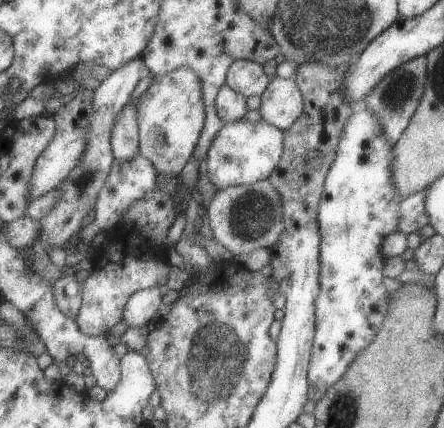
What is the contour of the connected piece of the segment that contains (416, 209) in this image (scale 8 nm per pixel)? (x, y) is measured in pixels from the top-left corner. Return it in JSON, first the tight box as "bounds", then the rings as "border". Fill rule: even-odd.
{"bounds":[396,190,427,236],"border":[[[424,190],[401,198],[397,215],[396,229],[405,236],[427,225],[427,214],[424,212]]]}

